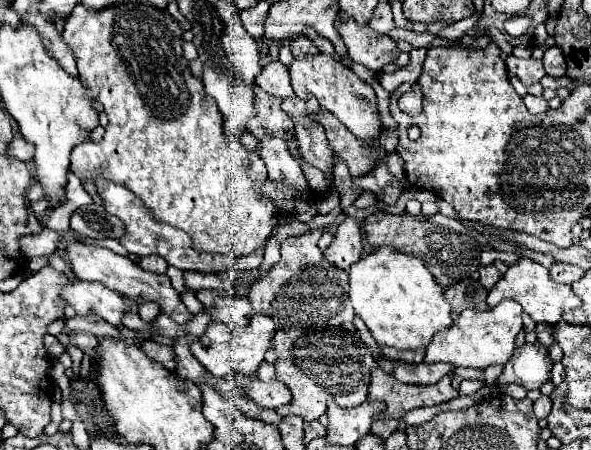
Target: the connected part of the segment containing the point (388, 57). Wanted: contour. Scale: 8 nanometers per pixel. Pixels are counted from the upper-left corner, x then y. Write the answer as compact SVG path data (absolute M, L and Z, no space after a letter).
M338 18L336 30L346 44L348 56L370 70L380 70L384 64L394 62L400 52L392 38L376 34L368 24L360 26L354 18Z

